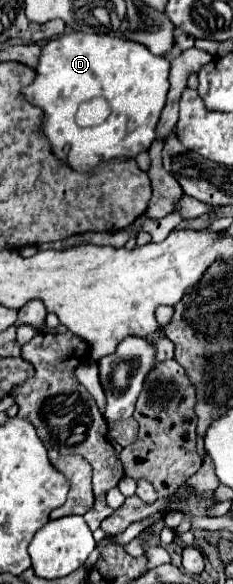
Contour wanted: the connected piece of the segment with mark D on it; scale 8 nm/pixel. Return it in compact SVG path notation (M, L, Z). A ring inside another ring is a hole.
M69 33L51 39L41 49L39 65L35 71L37 77L31 85L27 85L27 89L23 89L23 95L31 105L43 111L41 133L49 137L55 157L67 161L67 165L71 165L75 171L93 173L93 169L101 161L107 163L113 159L135 159L141 151L147 151L155 141L155 125L159 121L169 91L169 61L163 57L155 57L145 45L97 33ZM93 97L107 99L113 111L109 119L105 119L101 125L83 129L75 123L77 99L93 99Z

